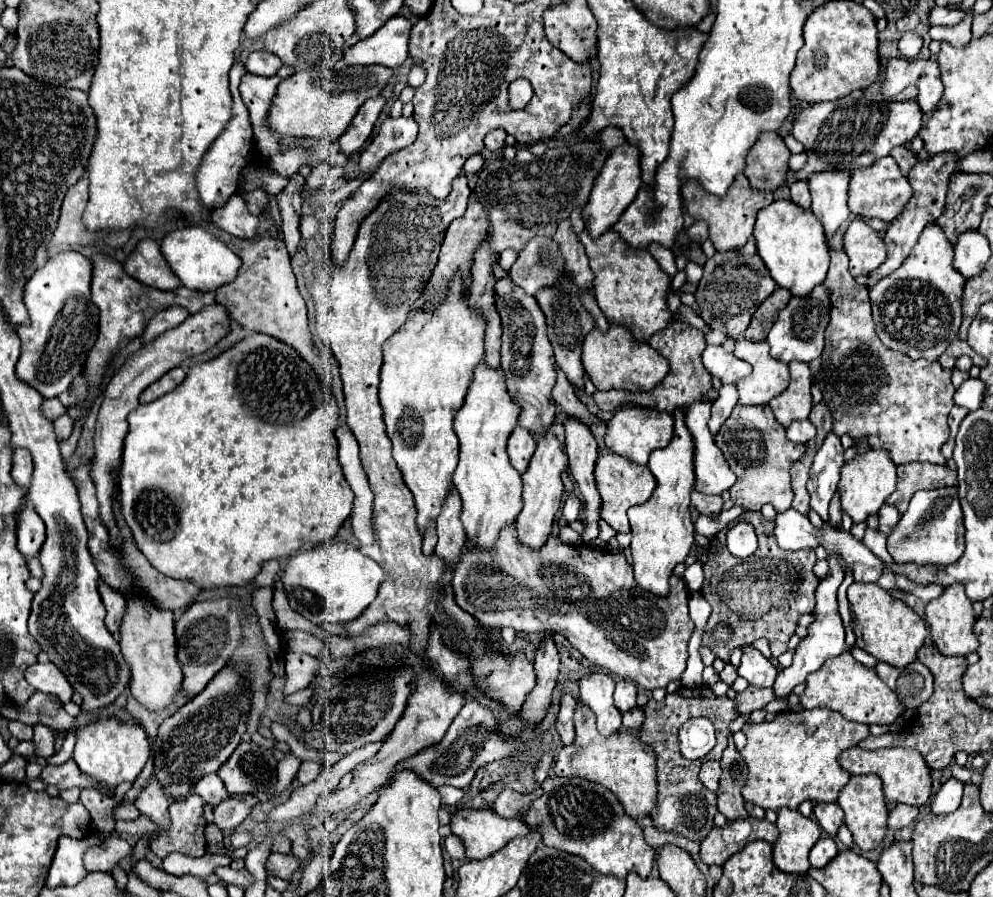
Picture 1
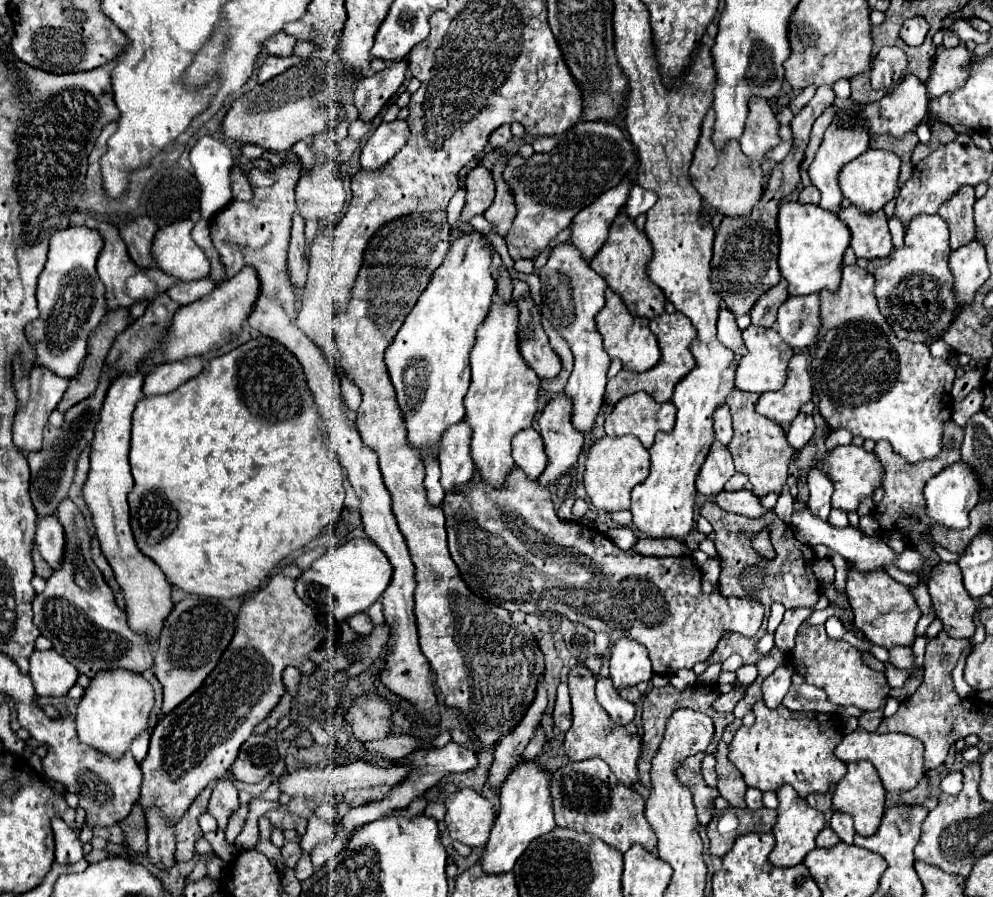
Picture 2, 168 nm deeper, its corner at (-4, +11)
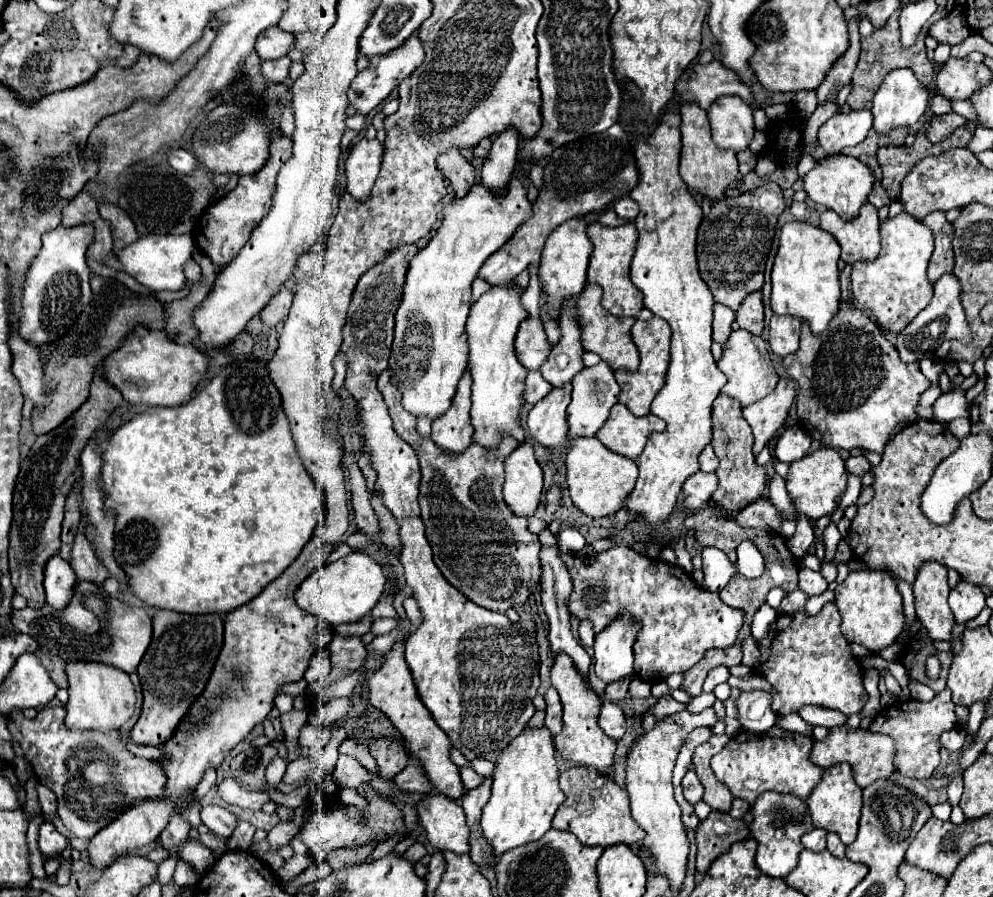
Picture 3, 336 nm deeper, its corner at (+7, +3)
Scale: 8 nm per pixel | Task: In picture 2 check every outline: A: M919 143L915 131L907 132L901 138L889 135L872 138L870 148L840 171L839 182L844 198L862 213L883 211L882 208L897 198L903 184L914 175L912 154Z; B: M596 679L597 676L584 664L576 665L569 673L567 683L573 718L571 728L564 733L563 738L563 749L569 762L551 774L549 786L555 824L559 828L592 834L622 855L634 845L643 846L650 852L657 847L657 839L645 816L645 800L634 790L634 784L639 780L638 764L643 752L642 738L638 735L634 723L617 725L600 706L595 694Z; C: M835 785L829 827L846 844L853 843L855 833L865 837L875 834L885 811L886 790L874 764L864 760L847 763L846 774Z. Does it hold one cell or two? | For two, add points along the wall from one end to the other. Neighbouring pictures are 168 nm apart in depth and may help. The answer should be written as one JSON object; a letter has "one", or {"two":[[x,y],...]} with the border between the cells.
{"A":{"two":[[870,148],[886,149],[897,155],[900,159],[898,177],[898,185],[900,187]]},"B":{"two":[[569,761],[582,761],[590,757],[599,757],[622,783],[633,789]]},"C":{"two":[[832,809],[845,811],[852,819],[852,826],[855,832]]}}

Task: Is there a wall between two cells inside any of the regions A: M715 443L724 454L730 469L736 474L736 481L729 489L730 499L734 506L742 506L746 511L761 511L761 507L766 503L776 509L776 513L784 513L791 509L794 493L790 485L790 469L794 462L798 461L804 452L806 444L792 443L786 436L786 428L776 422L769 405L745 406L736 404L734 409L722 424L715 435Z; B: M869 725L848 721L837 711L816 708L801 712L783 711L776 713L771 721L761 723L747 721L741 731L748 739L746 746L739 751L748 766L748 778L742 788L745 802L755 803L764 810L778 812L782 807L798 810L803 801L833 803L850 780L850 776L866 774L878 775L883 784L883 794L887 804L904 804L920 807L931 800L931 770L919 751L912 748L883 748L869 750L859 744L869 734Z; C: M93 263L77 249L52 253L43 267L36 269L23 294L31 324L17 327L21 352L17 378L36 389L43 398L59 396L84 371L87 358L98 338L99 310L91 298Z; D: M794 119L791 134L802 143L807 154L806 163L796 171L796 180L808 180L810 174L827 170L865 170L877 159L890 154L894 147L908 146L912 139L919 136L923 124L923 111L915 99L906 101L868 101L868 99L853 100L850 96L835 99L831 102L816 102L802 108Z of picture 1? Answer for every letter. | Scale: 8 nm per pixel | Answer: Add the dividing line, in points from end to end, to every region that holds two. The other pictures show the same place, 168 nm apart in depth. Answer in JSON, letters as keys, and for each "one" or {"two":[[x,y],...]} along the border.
{"A":"one","B":{"two":[[858,746],[849,746],[837,758],[837,761],[851,775]]},"C":"one","D":"one"}

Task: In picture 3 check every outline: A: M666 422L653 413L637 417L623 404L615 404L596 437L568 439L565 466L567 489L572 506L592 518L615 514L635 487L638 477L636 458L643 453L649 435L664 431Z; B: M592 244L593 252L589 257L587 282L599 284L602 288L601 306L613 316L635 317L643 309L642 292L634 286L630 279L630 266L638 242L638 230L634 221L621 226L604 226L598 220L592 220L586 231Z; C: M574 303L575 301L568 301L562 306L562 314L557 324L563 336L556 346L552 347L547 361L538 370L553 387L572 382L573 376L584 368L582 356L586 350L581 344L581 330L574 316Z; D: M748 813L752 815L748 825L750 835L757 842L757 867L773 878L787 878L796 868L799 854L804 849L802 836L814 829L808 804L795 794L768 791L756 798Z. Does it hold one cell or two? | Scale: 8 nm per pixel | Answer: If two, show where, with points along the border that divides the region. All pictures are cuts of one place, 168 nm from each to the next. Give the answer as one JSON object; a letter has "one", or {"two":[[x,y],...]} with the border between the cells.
{"A":{"two":[[595,437],[612,451],[625,455],[635,461]]},"B":"one","C":"one","D":"one"}

